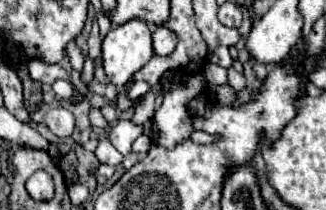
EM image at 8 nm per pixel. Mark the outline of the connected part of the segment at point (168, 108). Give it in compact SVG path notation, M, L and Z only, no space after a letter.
M190 75L186 85L170 85L168 93L164 95L162 107L154 113L154 141L166 149L186 139L194 143L210 143L214 137L202 131L194 131L190 127L192 115L186 111L186 103L204 93L202 75Z

